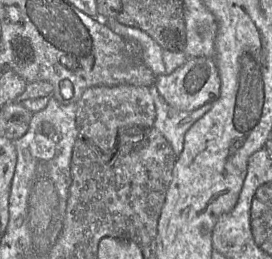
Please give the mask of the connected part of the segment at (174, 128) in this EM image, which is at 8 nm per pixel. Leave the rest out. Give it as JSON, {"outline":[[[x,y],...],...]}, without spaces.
{"outline":[[[155,85],[149,87],[149,90],[156,111],[153,128],[165,137],[178,157],[183,150],[186,132],[212,108],[213,103],[206,103],[193,111],[179,111],[166,103]]]}

